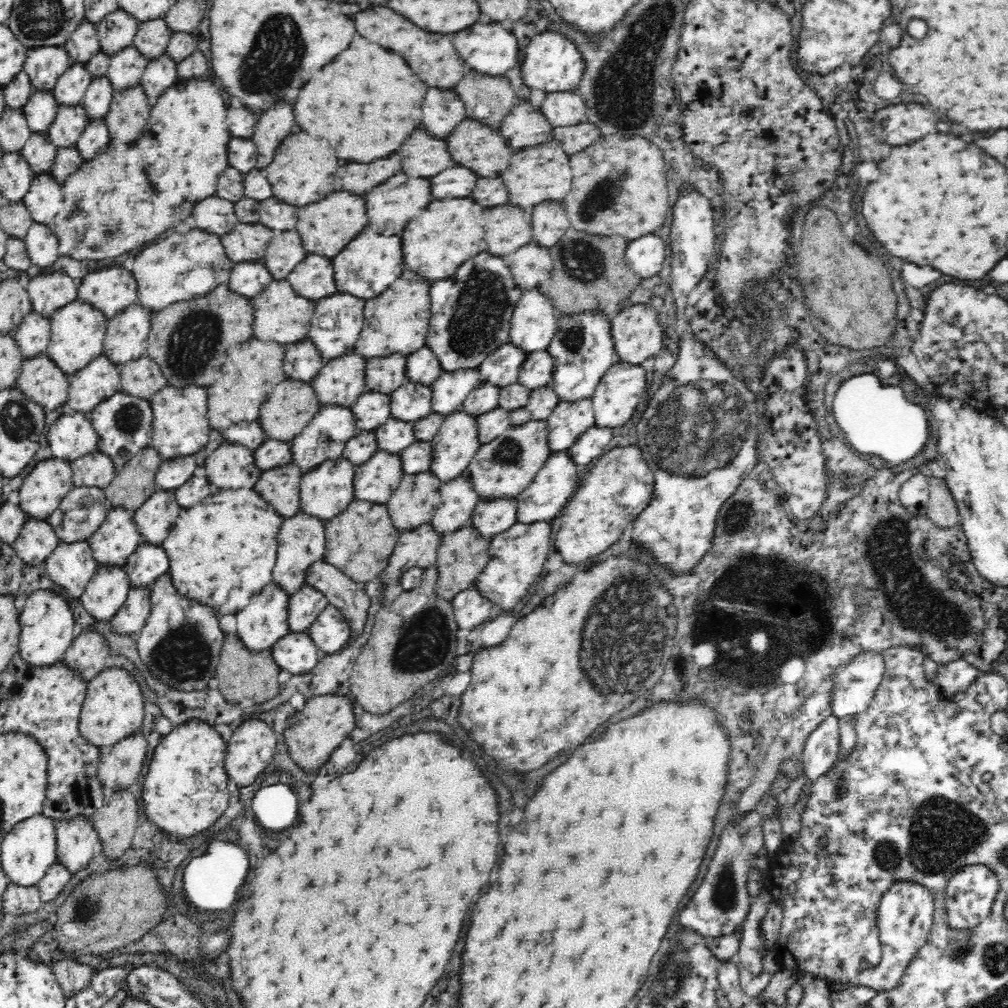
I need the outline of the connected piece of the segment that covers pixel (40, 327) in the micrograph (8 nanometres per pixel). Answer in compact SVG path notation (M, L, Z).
M32 311L23 323L12 332L19 354L24 360L36 359L44 355L51 341L51 322Z

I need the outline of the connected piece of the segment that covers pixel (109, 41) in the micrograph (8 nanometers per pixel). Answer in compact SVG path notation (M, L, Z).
M117 11L95 26L100 41L102 54L113 58L126 47L133 44L134 35L138 33L139 23L126 12Z

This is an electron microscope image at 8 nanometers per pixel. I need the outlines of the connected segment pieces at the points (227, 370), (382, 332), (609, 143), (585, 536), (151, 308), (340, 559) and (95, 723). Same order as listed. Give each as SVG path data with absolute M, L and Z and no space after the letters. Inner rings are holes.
M248 340L246 344L230 348L226 362L218 370L218 380L208 390L208 418L210 426L224 430L236 422L258 420L258 406L270 394L268 384L284 382L282 374L284 348L280 344L262 344L260 340ZM256 384L256 386L250 386Z
M404 272L382 296L366 302L366 318L354 354L362 358L384 358L390 354L412 354L426 344L430 328L430 296L428 284L414 272Z
M602 136L592 146L578 154L569 155L571 173L573 176L572 190L564 198L564 210L570 219L571 228L592 236L620 236L629 244L633 240L646 235L654 235L658 228L670 216L670 202L668 202L669 182L666 178L666 162L664 152L642 136Z
M614 448L604 454L594 472L586 478L584 488L574 496L572 506L562 510L562 524L556 534L556 550L562 560L566 564L580 564L586 558L602 554L620 540L624 528L650 504L654 484L654 474L638 448Z
M196 228L191 229L185 234L180 234L176 231L172 232L172 229L166 232L168 232L168 236L164 236L163 234L158 239L158 242L154 242L150 248L144 248L134 258L134 264L132 264L131 276L134 276L136 282L138 282L138 296L136 296L138 302L136 303L151 314L161 311L171 304L208 295L217 286L226 284L230 277L230 268L232 268L230 266L231 260L226 258L221 237L218 238L218 236Z
M354 500L346 508L346 512L340 512L338 516L326 522L326 545L322 562L340 569L358 584L376 581L380 572L386 568L388 556L398 541L399 535L398 532L394 532L394 526L390 524L386 506L362 504L360 500Z
M110 667L93 678L86 686L78 720L78 734L90 746L101 752L112 748L121 740L129 739L140 732L142 726L144 694L138 683L124 668Z

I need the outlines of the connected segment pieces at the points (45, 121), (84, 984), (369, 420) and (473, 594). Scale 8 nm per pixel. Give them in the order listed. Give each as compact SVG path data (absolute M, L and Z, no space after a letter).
M33 91L30 95L30 100L28 104L23 106L23 114L25 116L28 129L36 136L46 136L48 130L50 130L50 126L54 122L56 115L58 114L59 107L54 101L54 97L52 96L51 92L40 92L40 91Z
M69 959L53 961L52 970L68 1001L90 988L96 974L93 968Z
M366 392L349 408L354 417L354 428L359 432L374 432L390 420L390 397L377 392Z
M474 587L459 592L451 600L451 603L453 606L454 618L460 631L471 631L476 628L476 626L480 626L480 624L492 620L492 616L496 616L496 614L492 614L492 608L494 608L494 612L496 612L496 606L492 606L490 601L482 598L482 595L478 594L478 591L476 591Z

